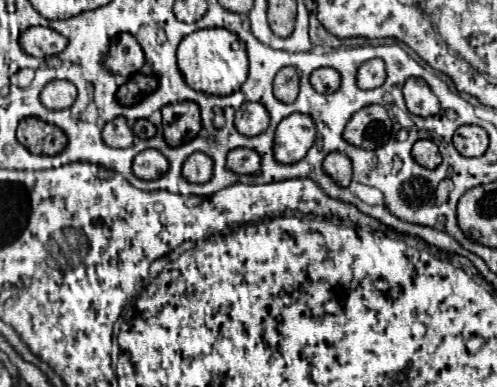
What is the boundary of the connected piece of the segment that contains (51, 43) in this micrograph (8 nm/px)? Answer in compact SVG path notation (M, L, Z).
M30 27L20 35L20 45L28 55L58 55L68 47L68 39L50 27Z

